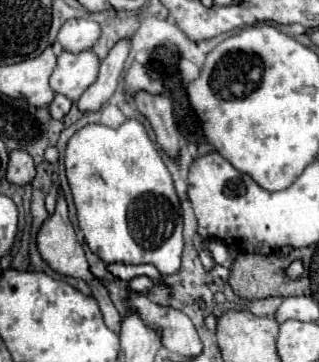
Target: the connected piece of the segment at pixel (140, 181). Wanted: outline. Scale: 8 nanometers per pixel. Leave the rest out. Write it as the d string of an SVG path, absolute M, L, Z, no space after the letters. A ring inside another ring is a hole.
M127 119L117 129L101 123L79 129L67 143L65 169L79 227L97 257L105 263L151 263L161 275L181 267L185 247L181 203L171 173L141 121Z

